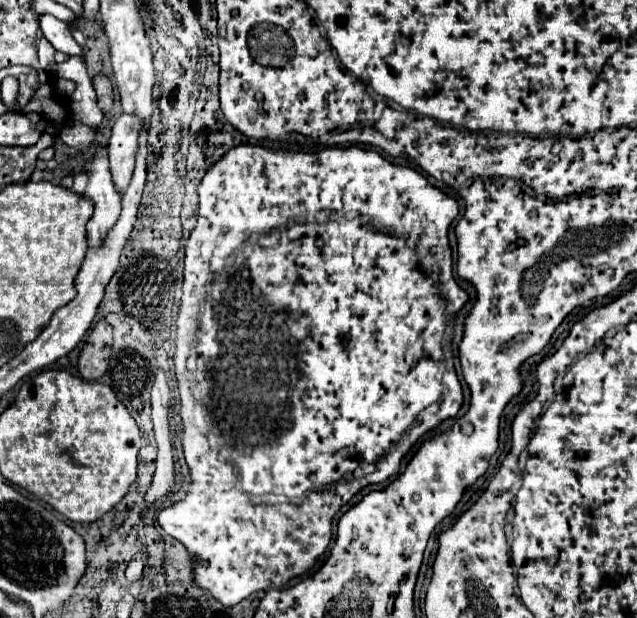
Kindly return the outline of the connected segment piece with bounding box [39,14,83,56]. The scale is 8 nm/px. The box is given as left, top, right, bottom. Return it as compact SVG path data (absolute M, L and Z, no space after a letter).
M41 14L39 16L39 26L41 26L45 38L53 44L55 50L65 52L67 56L83 56L83 48L73 40L71 30L65 22L57 20L51 14Z

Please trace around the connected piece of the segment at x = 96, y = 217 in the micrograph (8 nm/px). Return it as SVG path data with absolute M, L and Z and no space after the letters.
M105 148L97 150L93 162L87 164L87 172L89 184L85 196L95 202L95 214L87 222L87 244L91 248L99 248L99 244L103 244L103 236L107 236L107 228L119 220L121 194L115 192Z

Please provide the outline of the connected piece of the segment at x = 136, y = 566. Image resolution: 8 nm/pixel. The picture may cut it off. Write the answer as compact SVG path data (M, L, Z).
M145 550L137 552L135 558L129 562L129 566L127 566L127 570L125 570L125 576L127 576L129 582L137 582L137 580L141 580L145 562L147 562L147 552L145 552Z

